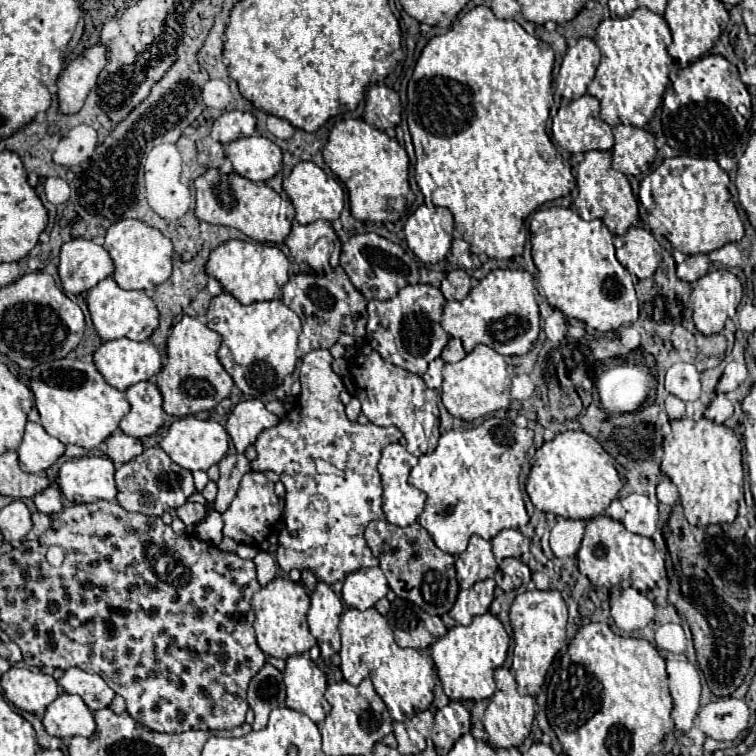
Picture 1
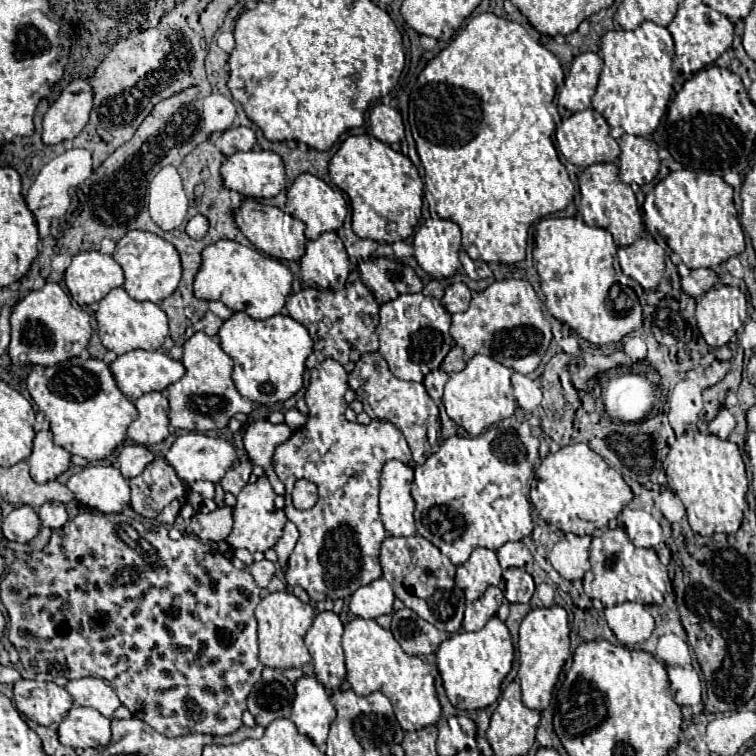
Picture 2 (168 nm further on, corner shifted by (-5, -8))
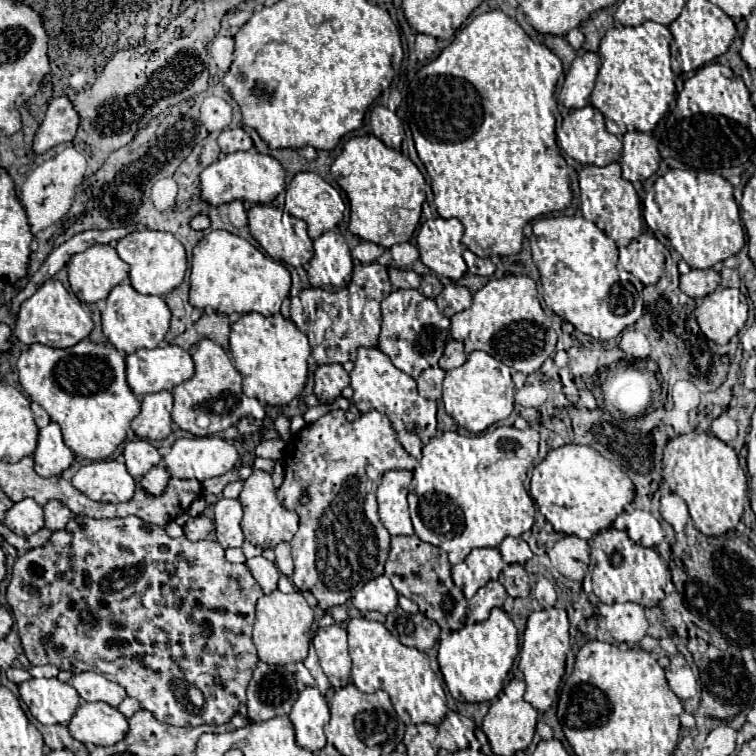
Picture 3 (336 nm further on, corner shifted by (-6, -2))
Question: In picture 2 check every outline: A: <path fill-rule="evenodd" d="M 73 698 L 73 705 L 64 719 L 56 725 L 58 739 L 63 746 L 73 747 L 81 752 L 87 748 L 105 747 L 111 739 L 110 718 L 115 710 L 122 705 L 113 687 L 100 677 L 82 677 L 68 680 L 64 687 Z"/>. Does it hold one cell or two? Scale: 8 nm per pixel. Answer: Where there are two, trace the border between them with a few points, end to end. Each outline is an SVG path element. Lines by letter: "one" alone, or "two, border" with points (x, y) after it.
A: two, border (73, 704), (90, 706), (109, 718)

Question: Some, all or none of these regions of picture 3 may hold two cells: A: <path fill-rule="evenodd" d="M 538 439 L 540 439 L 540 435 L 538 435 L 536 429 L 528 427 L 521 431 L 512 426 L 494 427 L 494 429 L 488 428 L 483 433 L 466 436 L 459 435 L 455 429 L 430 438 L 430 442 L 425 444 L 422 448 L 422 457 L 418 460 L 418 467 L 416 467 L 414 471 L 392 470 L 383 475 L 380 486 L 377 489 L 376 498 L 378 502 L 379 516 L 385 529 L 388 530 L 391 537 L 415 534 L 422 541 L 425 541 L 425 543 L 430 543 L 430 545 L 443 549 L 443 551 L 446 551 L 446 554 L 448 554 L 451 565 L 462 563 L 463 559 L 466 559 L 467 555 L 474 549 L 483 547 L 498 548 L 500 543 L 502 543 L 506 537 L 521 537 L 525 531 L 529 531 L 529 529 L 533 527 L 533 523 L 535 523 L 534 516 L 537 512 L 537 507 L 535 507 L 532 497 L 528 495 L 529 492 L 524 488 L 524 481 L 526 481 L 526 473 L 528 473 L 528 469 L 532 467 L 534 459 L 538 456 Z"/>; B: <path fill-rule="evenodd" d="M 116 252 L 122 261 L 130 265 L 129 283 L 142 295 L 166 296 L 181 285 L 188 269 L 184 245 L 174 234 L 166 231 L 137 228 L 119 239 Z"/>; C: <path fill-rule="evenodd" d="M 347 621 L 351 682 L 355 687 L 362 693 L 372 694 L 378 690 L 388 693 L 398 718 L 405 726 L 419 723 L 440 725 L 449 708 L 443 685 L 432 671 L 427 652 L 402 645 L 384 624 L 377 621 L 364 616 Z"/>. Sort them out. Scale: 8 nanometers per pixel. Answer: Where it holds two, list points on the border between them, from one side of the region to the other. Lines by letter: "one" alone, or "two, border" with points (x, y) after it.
A: two, border (411, 471), (406, 501), (414, 533)
B: one
C: one

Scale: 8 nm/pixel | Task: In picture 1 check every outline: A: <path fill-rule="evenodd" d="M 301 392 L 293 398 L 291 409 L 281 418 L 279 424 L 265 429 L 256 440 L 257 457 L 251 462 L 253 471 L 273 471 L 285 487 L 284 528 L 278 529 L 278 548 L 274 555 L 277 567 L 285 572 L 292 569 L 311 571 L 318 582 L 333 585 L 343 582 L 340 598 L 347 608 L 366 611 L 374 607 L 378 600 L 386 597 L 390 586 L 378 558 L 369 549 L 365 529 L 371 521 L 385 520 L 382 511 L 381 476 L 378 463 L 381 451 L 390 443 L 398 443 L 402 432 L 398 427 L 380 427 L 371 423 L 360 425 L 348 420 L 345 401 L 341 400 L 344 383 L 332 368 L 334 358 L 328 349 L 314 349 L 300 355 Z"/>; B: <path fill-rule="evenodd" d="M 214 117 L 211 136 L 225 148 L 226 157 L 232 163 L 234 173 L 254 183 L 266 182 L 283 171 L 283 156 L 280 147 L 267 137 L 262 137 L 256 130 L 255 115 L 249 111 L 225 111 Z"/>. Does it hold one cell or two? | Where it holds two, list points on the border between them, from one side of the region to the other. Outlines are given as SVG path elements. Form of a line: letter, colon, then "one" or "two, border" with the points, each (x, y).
A: two, border (378, 566), (354, 570), (342, 581)
B: two, border (256, 132), (250, 136), (241, 136), (231, 140), (224, 147)

